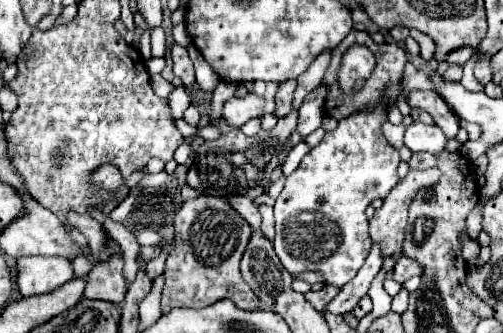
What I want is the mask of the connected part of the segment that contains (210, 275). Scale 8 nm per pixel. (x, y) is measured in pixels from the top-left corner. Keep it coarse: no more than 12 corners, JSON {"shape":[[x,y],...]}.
{"shape":[[227,199],[175,215],[163,313],[231,299],[257,309],[239,273],[251,227]]}

